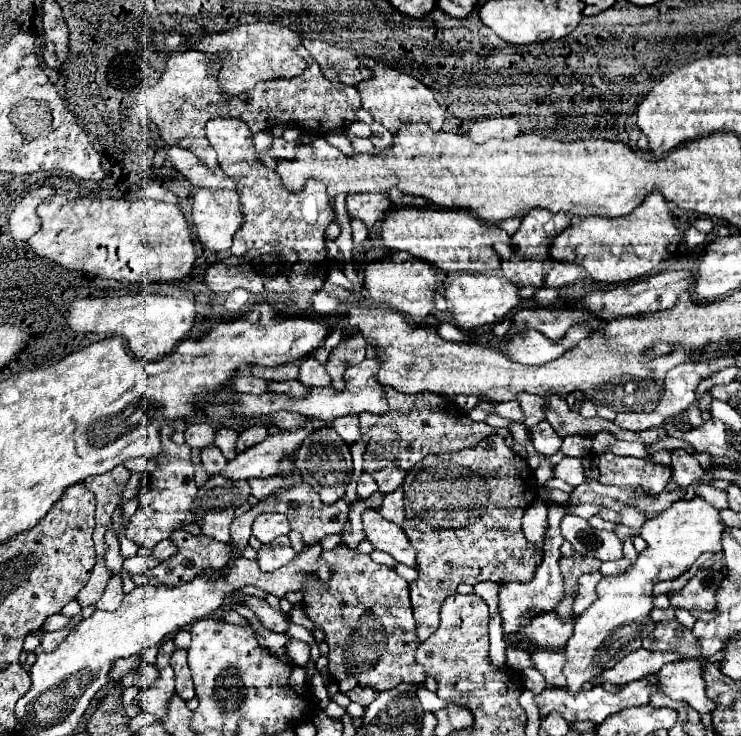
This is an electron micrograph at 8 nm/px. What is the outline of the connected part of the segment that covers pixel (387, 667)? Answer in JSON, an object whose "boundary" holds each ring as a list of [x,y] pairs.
{"boundary":[[[347,544],[323,550],[321,558],[331,568],[331,578],[319,580],[317,574],[311,574],[301,606],[307,618],[325,634],[325,642],[329,644],[327,672],[331,680],[339,682],[353,676],[361,688],[375,692],[391,690],[401,682],[425,682],[427,674],[413,660],[417,642],[409,584],[393,568],[373,562],[369,554],[359,554],[357,548]]]}

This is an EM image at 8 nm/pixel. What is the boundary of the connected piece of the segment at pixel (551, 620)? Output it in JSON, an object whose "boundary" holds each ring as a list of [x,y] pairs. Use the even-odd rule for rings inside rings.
{"boundary":[[[551,612],[535,616],[523,628],[523,634],[527,640],[531,640],[537,648],[547,648],[547,650],[563,650],[571,632],[573,632],[573,622],[563,624]]]}

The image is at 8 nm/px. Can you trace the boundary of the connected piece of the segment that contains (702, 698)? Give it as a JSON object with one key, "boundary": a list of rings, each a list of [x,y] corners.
{"boundary":[[[719,650],[715,656],[709,656],[705,660],[681,660],[665,664],[657,674],[661,680],[661,692],[667,694],[671,700],[687,702],[699,714],[713,712],[715,704],[711,704],[705,694],[703,670],[707,664],[721,662],[723,658],[723,650]]]}

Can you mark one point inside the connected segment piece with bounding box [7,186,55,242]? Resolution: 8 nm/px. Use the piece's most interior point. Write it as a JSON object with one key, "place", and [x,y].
{"place":[22,224]}

